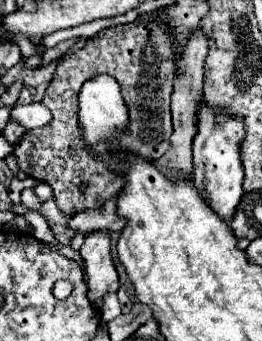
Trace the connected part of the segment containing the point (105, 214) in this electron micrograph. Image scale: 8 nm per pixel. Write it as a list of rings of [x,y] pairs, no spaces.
[[[111,197],[109,201],[103,203],[103,207],[99,209],[91,209],[87,213],[77,213],[71,217],[71,221],[67,223],[69,233],[81,233],[81,235],[91,235],[97,231],[109,231],[109,233],[117,233],[123,229],[123,221],[115,215],[115,197]]]

